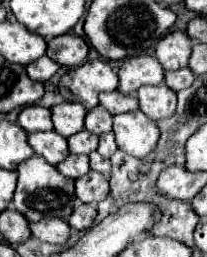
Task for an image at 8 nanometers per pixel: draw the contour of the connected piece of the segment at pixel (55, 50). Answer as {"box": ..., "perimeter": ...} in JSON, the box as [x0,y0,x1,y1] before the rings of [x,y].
{"box":[46,33,90,67],"perimeter":[[[64,33],[64,35],[52,37],[48,41],[46,55],[60,65],[74,67],[74,65],[82,65],[86,61],[88,51],[90,51],[90,47],[82,37],[78,37],[74,33]]]}

